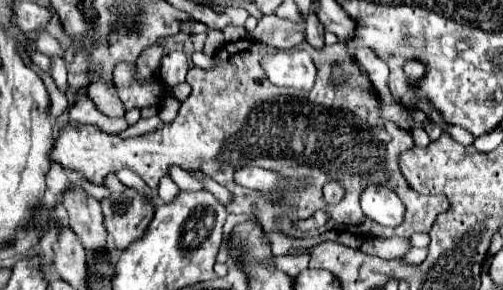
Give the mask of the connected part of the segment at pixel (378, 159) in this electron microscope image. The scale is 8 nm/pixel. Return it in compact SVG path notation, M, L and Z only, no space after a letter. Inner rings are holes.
M242 39L242 41L234 41L234 43L226 43L216 55L214 55L214 61L216 65L212 69L200 69L200 67L192 67L188 71L188 77L186 77L186 83L192 87L190 95L182 101L182 107L178 111L178 117L170 123L170 125L164 125L162 129L158 131L152 131L152 133L146 133L146 135L138 135L138 137L130 137L130 139L120 139L116 135L108 135L108 133L102 133L98 127L94 125L78 125L78 127L64 127L60 131L60 137L58 141L54 143L54 149L52 149L52 159L58 161L62 167L70 167L70 169L76 169L78 173L82 173L86 179L90 179L92 183L100 185L102 179L108 175L108 173L114 173L122 167L138 173L144 183L150 187L150 189L156 189L158 187L158 181L168 175L168 167L170 165L180 165L184 171L204 171L206 175L210 175L214 181L218 181L222 187L226 187L232 197L234 197L234 209L228 209L228 213L234 213L234 215L242 215L242 213L252 213L264 229L268 231L282 231L284 235L288 231L294 231L294 237L314 237L316 233L322 233L320 229L316 231L310 231L310 233L300 233L292 227L292 221L294 219L302 219L302 217L310 217L316 209L322 209L320 207L320 191L322 191L322 185L328 183L328 181L340 181L344 185L344 199L332 207L324 207L326 213L330 215L330 219L326 221L326 225L322 227L324 231L330 231L330 229L346 229L346 225L360 225L364 223L362 227L362 235L378 235L378 237L388 237L388 227L384 225L378 225L378 223L370 223L368 217L362 213L360 209L360 193L364 191L366 185L384 185L388 189L394 189L402 203L406 205L406 219L400 227L392 227L392 231L398 235L398 237L410 237L412 233L416 231L430 231L432 223L436 221L436 217L440 213L444 213L448 209L448 199L446 197L426 197L426 195L420 195L418 191L414 191L406 177L400 173L400 165L398 165L398 159L400 159L400 153L404 153L404 149L412 149L414 147L414 139L412 139L412 133L410 129L404 129L400 127L398 123L392 123L388 119L382 117L382 103L370 83L370 79L366 77L366 87L364 89L352 89L348 85L342 85L342 87L336 87L332 85L332 81L324 81L324 79L318 79L314 89L308 91L306 97L302 99L294 99L294 97L278 97L278 87L272 85L266 75L262 73L262 67L260 67L260 47L262 43L256 43L256 41L248 41L248 39ZM250 165L256 165L256 167L264 167L264 169L276 169L280 171L284 177L306 177L308 179L308 187L300 191L300 213L298 213L298 207L296 207L296 213L290 213L290 209L284 209L284 219L274 223L274 215L276 215L276 209L270 207L258 193L250 191L250 189L244 189L244 187L238 187L234 185L234 167L250 167Z

